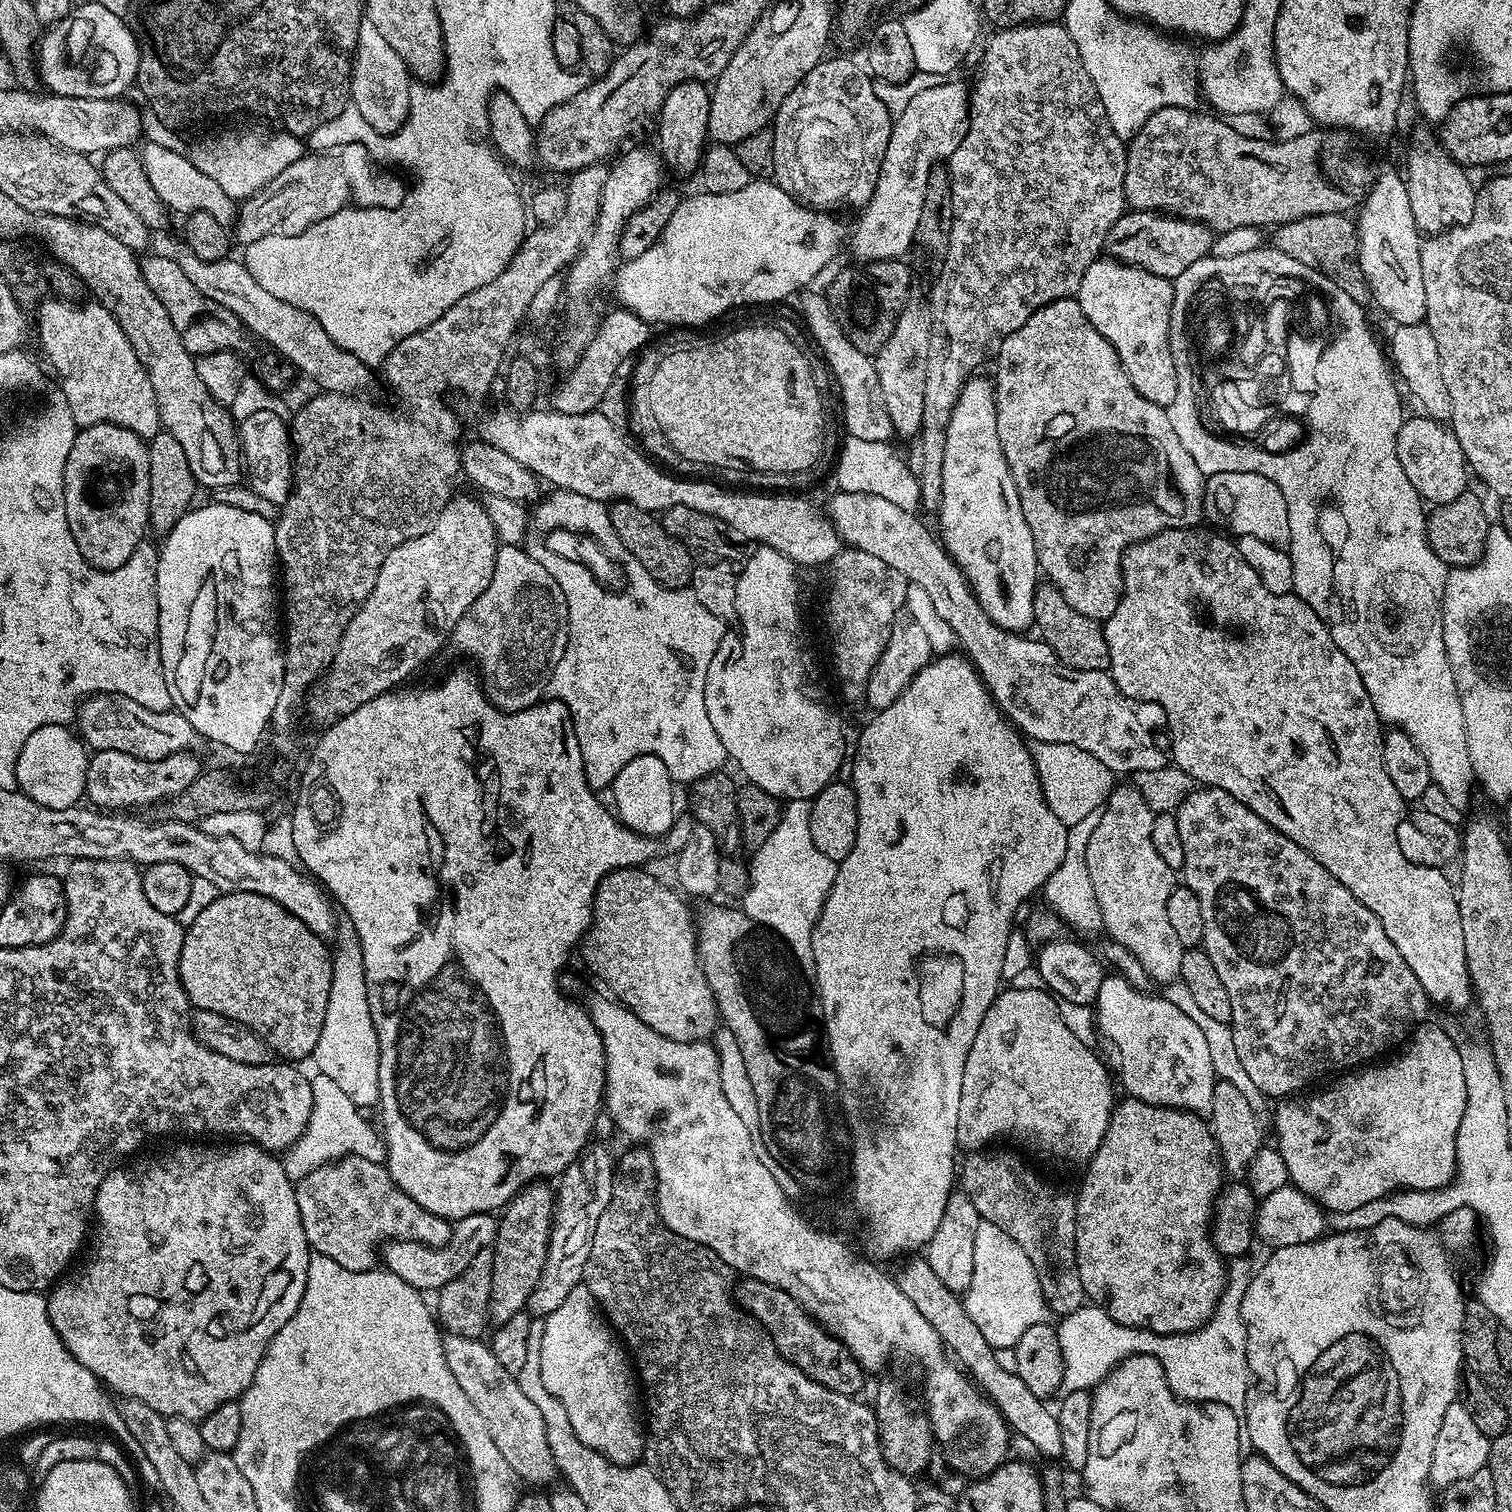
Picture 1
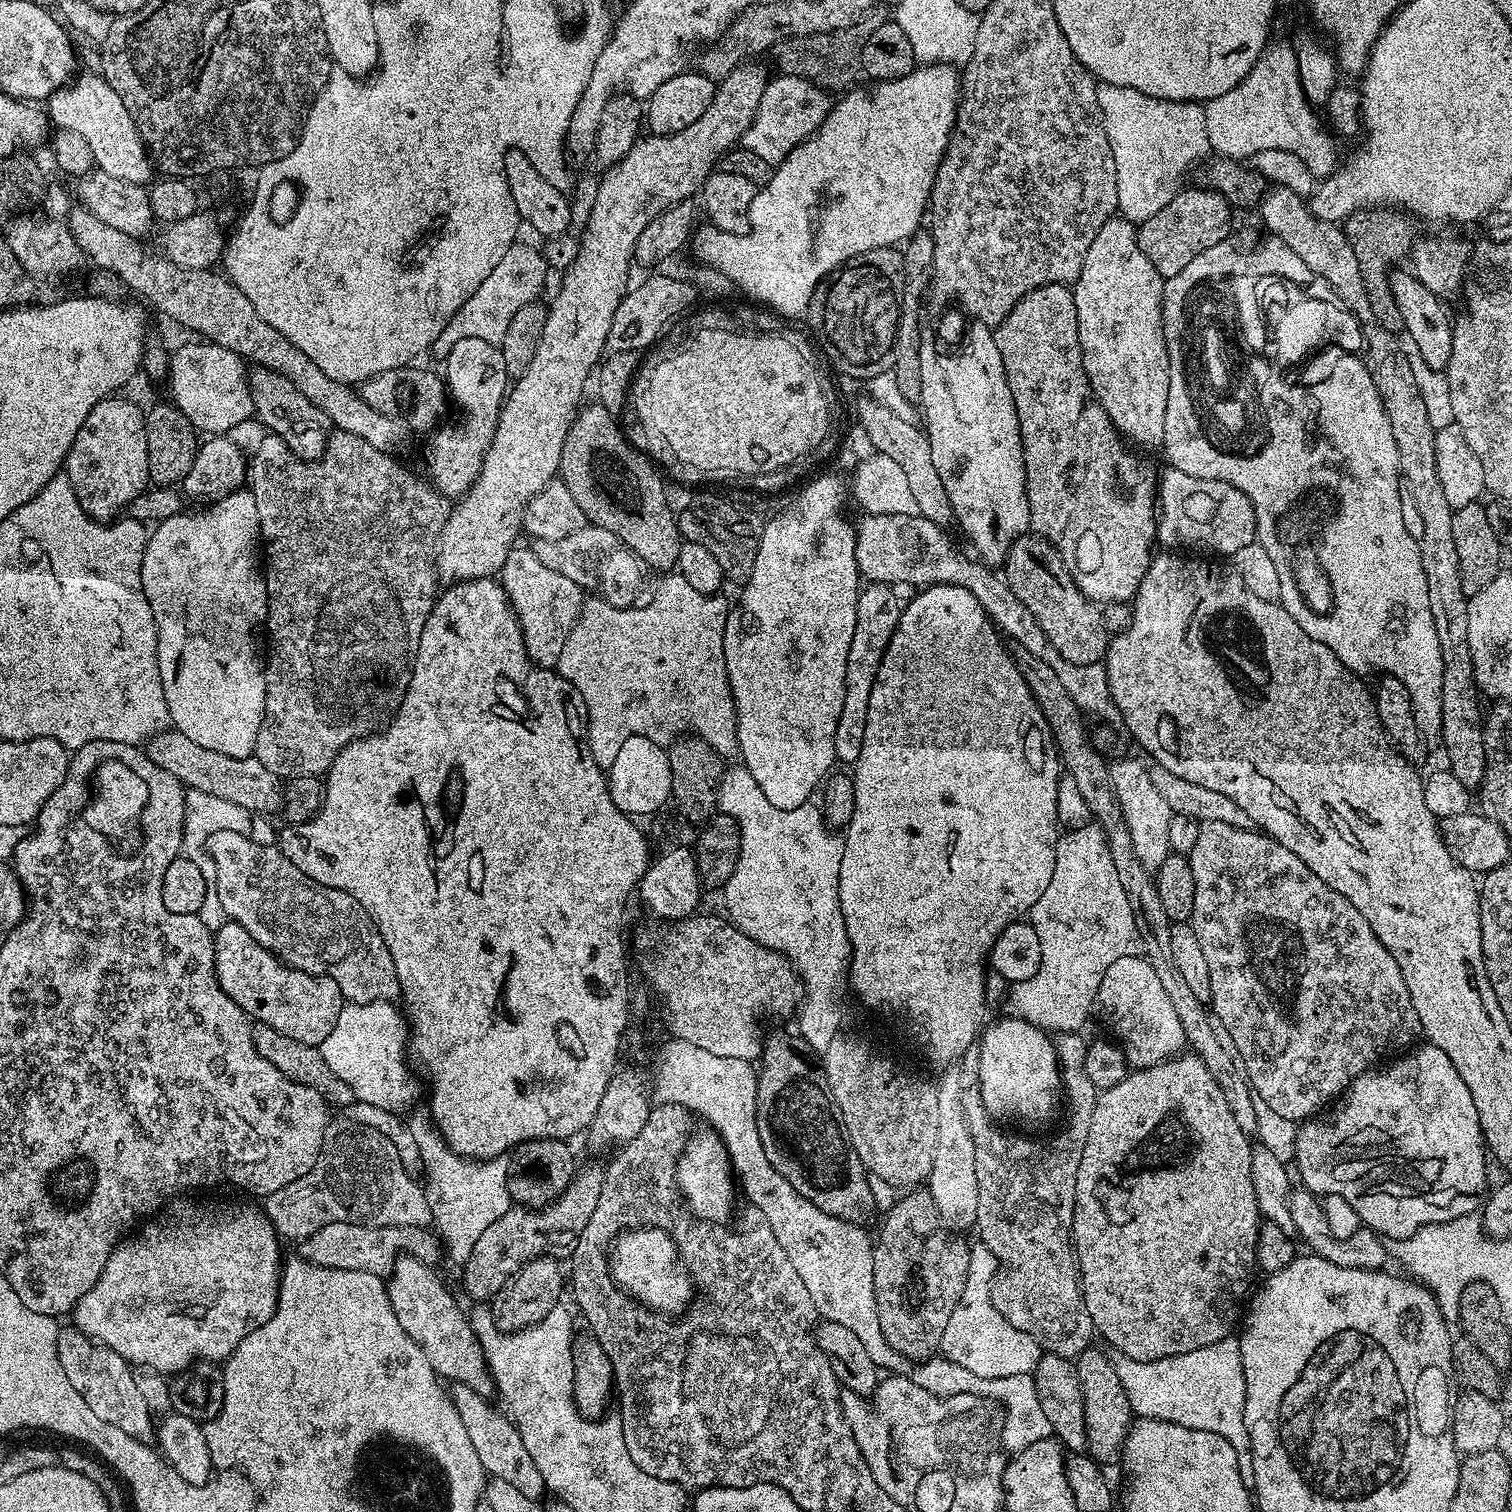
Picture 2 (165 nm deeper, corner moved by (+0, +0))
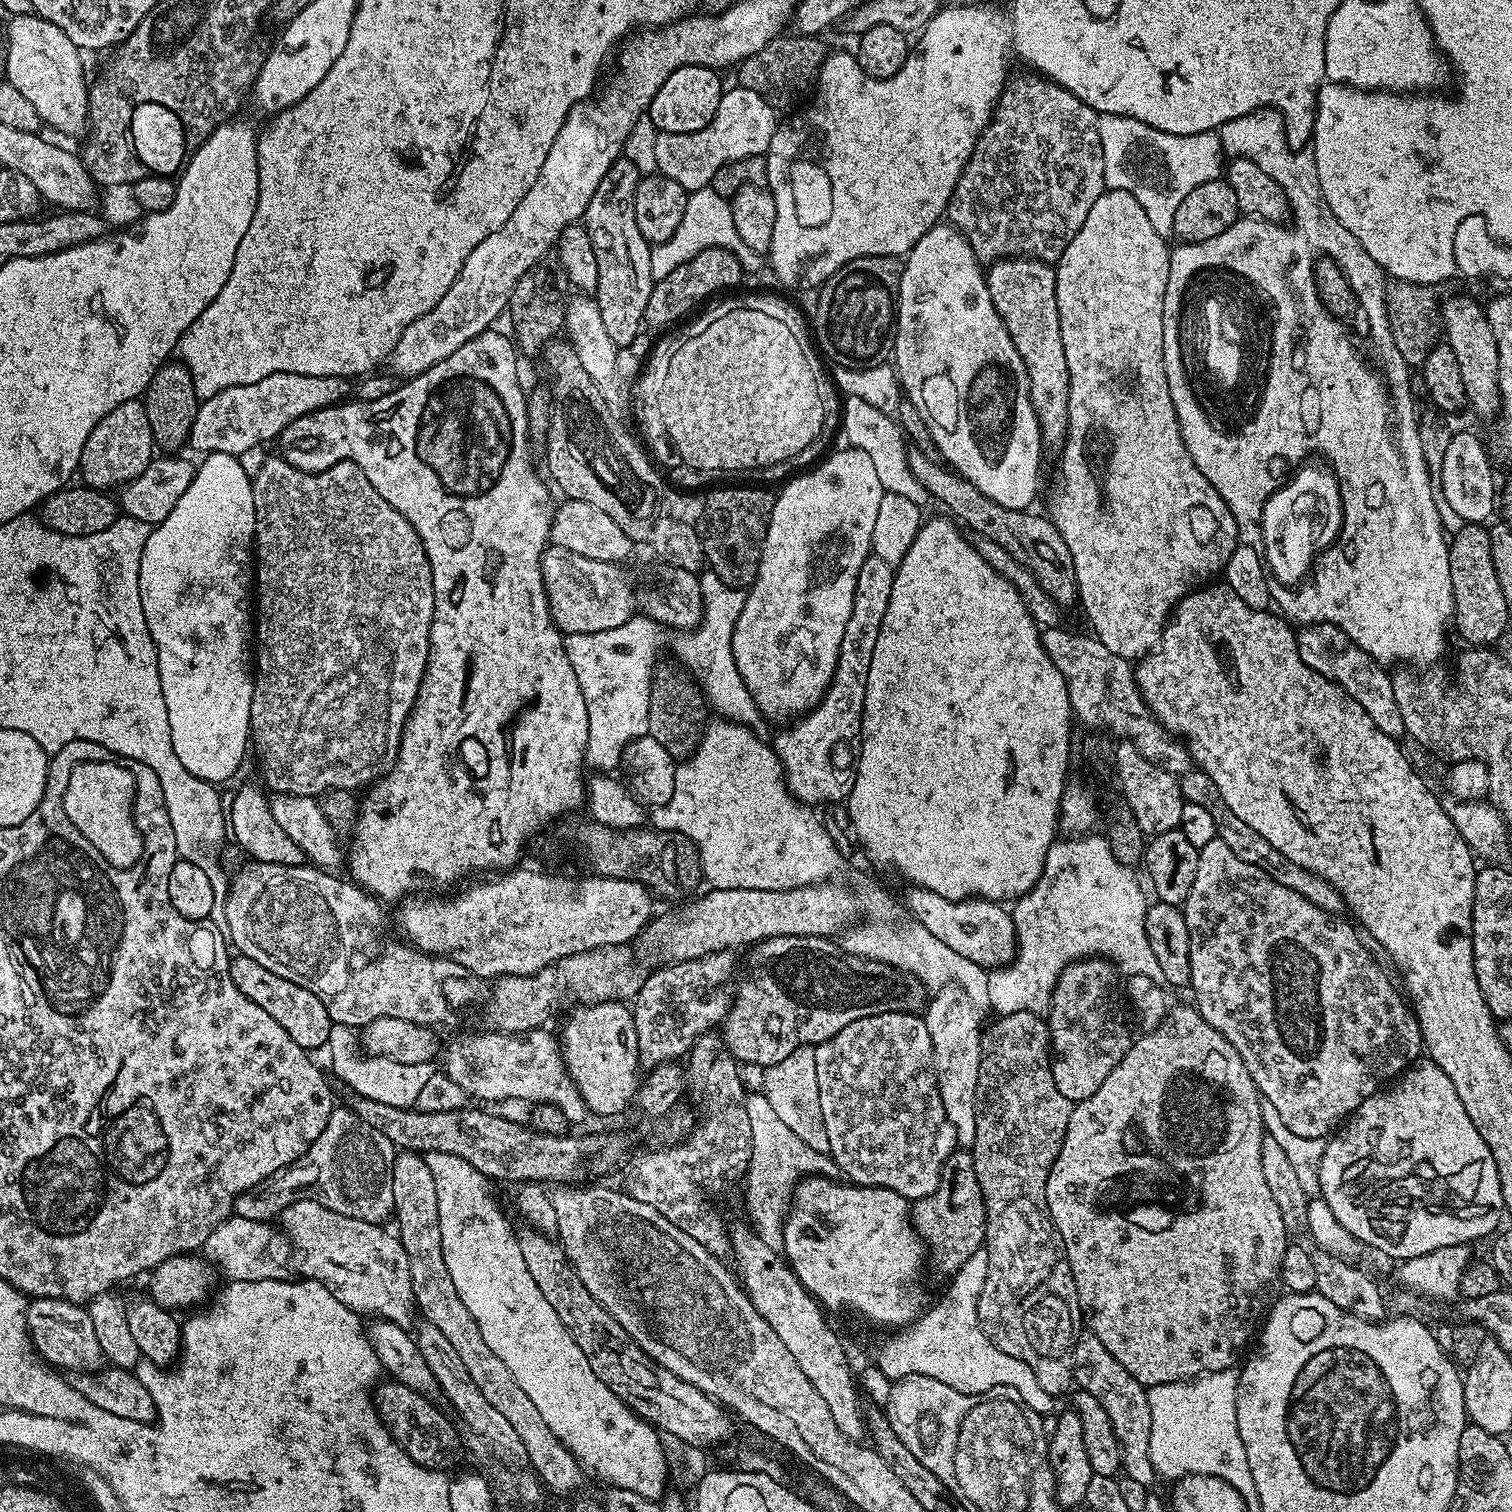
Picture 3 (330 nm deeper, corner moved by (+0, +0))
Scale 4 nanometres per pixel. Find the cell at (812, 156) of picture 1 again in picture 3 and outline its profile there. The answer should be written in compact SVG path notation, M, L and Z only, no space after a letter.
M739 86L729 87L718 102L718 114L702 130L690 134L661 132L652 144L652 156L656 159L655 171L666 178L674 178L678 186L688 193L707 188L714 174L730 162L742 158L764 156L778 127L777 109L762 98L760 92Z

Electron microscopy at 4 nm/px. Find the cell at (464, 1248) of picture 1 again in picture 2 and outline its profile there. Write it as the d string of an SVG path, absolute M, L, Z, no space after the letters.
M329 1222L322 1226L309 1240L299 1245L303 1259L323 1268L338 1270L362 1270L384 1278L391 1273L399 1256L413 1256L424 1264L435 1265L442 1253L442 1241L435 1231L398 1226L362 1226L354 1222Z

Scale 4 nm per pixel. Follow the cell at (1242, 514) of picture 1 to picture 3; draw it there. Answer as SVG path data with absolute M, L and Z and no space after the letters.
M1108 190L1105 191L1103 196L1098 198L1098 202L1094 202L1090 214L1086 214L1086 222L1082 226L1082 230L1078 230L1078 234L1074 234L1070 246L1066 246L1066 250L1054 264L1056 270L1056 297L1058 298L1058 322L1062 322L1062 350L1066 354L1066 370L1070 376L1070 386L1068 387L1068 432L1064 435L1063 445L1058 452L1058 455L1060 455L1060 489L1057 490L1056 497L1052 500L1050 519L1052 525L1058 530L1058 534L1062 534L1062 542L1066 542L1066 550L1070 550L1070 558L1074 562L1078 604L1079 607L1084 607L1084 616L1088 619L1089 626L1092 627L1089 628L1091 635L1100 640L1102 646L1107 646L1112 653L1118 654L1118 658L1126 658L1129 662L1143 660L1160 643L1160 636L1164 633L1164 626L1168 623L1182 597L1187 596L1189 592L1201 586L1207 585L1213 578L1219 577L1223 573L1224 563L1228 561L1230 554L1234 554L1234 550L1238 546L1234 514L1230 514L1230 510L1226 506L1226 502L1222 502L1218 490L1214 490L1214 486L1210 486L1210 482L1206 482L1202 470L1198 470L1198 466L1194 466L1194 458L1190 458L1190 452L1186 450L1186 446L1180 440L1180 429L1176 426L1174 402L1170 398L1170 386L1166 382L1164 347L1162 346L1162 330L1164 329L1162 326L1162 310L1164 309L1166 282L1170 278L1170 266L1173 263L1170 259L1170 248L1168 252L1168 243L1169 241L1165 237L1158 234L1158 230L1154 230L1150 218L1146 218L1146 210L1142 210L1142 205L1138 202L1138 198L1134 198L1126 190Z

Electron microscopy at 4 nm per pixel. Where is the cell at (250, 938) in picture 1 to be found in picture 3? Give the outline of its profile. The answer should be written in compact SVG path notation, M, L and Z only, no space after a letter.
M236 954L231 957L231 961L230 974L234 986L238 986L238 990L250 998L250 1002L262 1006L262 1010L266 1010L266 1014L270 1014L270 1018L274 1018L274 1022L278 1022L278 1026L282 1026L282 1030L286 1030L286 1034L298 1042L298 1046L313 1050L312 1048L323 1049L327 1045L333 1023L318 994L294 982L286 982L286 978L278 978L278 974L270 974L270 970L266 970L266 966L258 966L254 958Z

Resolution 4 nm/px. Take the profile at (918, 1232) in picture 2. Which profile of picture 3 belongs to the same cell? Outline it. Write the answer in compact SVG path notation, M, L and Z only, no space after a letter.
M971 1151L951 1152L940 1173L940 1181L934 1194L923 1196L911 1205L912 1226L920 1235L927 1259L945 1278L951 1278L964 1262L978 1249L985 1247L986 1206L982 1198L982 1186L978 1186L978 1174L974 1174L974 1158Z

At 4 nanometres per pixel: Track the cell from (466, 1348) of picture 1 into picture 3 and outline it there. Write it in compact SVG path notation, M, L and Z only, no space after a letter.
M311 1198L294 1202L278 1217L278 1224L288 1231L292 1239L292 1264L305 1280L317 1280L342 1306L346 1306L353 1314L366 1312L370 1318L383 1318L394 1322L399 1328L411 1329L412 1312L417 1311L414 1298L414 1286L410 1282L410 1258L406 1258L406 1250L402 1246L399 1235L395 1231L379 1224L362 1222L362 1218L346 1218L346 1214L338 1214Z

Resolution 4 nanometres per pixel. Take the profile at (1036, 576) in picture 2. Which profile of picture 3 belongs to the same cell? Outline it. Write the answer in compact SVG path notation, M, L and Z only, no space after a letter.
M916 448L907 449L907 458L913 477L928 491L933 501L941 500L957 521L965 520L977 532L977 537L984 537L1002 546L1015 562L1021 563L1034 576L1038 586L1042 586L1042 590L1046 590L1046 594L1050 594L1052 601L1061 609L1068 610L1071 604L1077 603L1074 562L1070 558L1070 550L1066 550L1062 534L1058 534L1047 515L1039 516L1036 510L998 506L998 502L986 498L986 494L966 482L966 478L943 463L929 460Z

